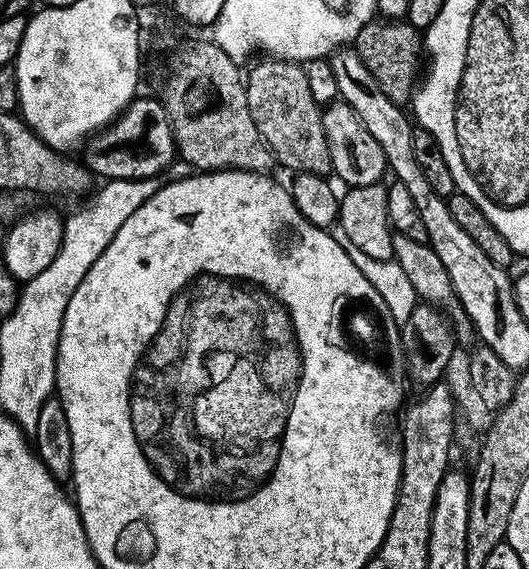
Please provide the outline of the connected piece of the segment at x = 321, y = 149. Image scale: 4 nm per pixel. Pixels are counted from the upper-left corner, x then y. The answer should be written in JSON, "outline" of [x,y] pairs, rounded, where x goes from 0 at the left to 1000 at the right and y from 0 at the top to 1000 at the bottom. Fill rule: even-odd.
{"outline":[[[495,100],[463,134],[469,192],[484,227],[518,274],[524,292],[543,293],[548,304],[590,304],[622,309],[629,302],[628,272],[609,218],[611,190],[582,156],[575,116],[546,104]]]}

